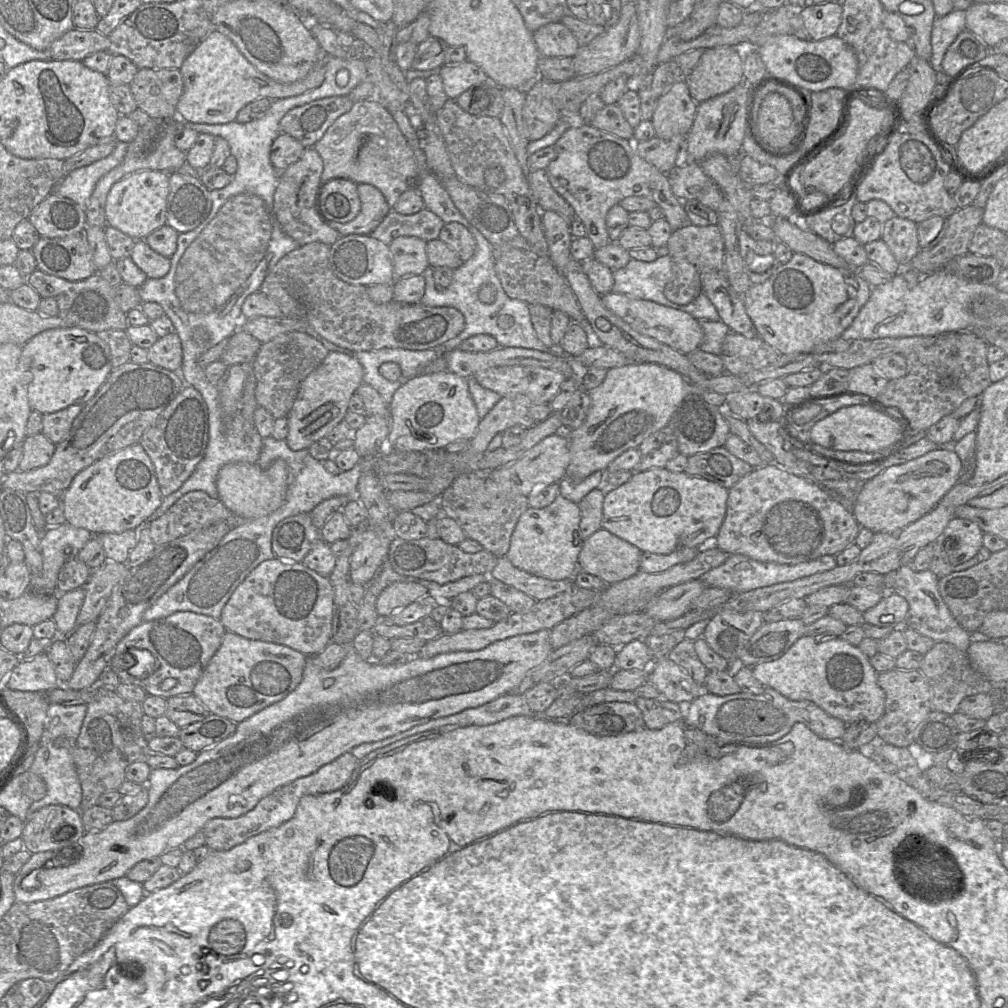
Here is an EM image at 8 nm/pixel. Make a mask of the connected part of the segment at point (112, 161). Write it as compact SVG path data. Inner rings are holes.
M118 141L109 156L66 174L54 192L76 202L85 211L97 182L123 160L127 147L128 143Z

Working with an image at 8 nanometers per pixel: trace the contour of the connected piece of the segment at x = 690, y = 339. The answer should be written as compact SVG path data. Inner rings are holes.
M613 292L600 296L605 307L620 317L624 322L628 323L632 329L684 355L689 355L699 349L703 341L704 332L700 321L684 311L676 310L651 300L635 299Z

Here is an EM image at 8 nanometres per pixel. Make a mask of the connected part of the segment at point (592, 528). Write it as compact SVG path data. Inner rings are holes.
M605 486L596 488L589 492L578 504L580 509L579 530L582 541L602 528L601 522L605 491Z

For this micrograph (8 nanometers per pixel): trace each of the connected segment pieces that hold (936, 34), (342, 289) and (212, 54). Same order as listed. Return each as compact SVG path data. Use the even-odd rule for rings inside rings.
M953 10L949 14L935 19L930 40L932 55L929 60L935 72L942 71L941 64L947 49L965 29L966 13L963 10Z
M321 242L298 246L282 257L269 273L302 310L302 317L292 319L306 319L308 325L329 342L356 352L382 348L428 350L455 338L464 329L464 316L452 307L427 307L422 303L407 304L395 300L384 304L373 302L367 294L366 286L347 283L334 274L330 267L329 252L330 246Z
M213 29L179 68L183 92L177 103L178 116L185 122L225 124L235 121L238 112L257 99L268 98L273 101L300 95L323 83L327 55L322 53L304 78L293 83L282 83L258 71L227 36Z

